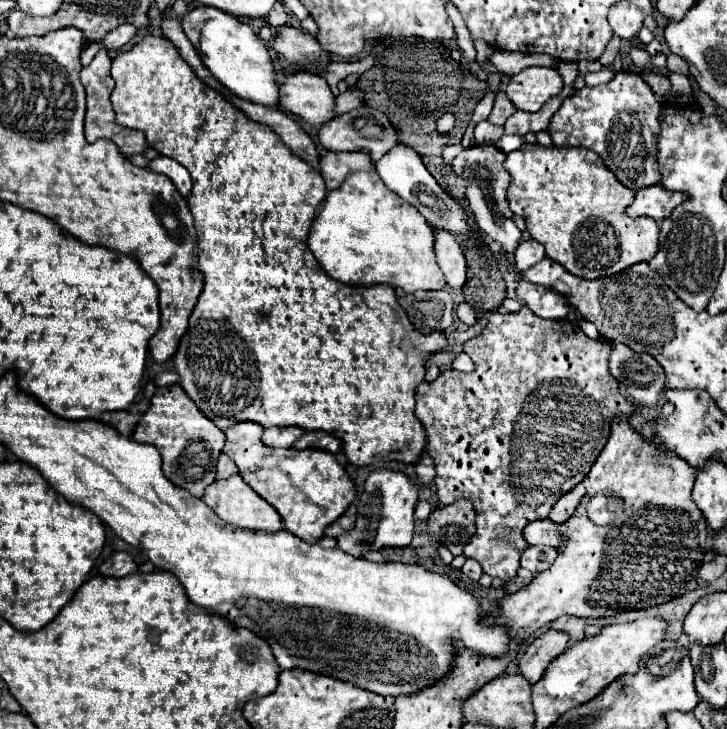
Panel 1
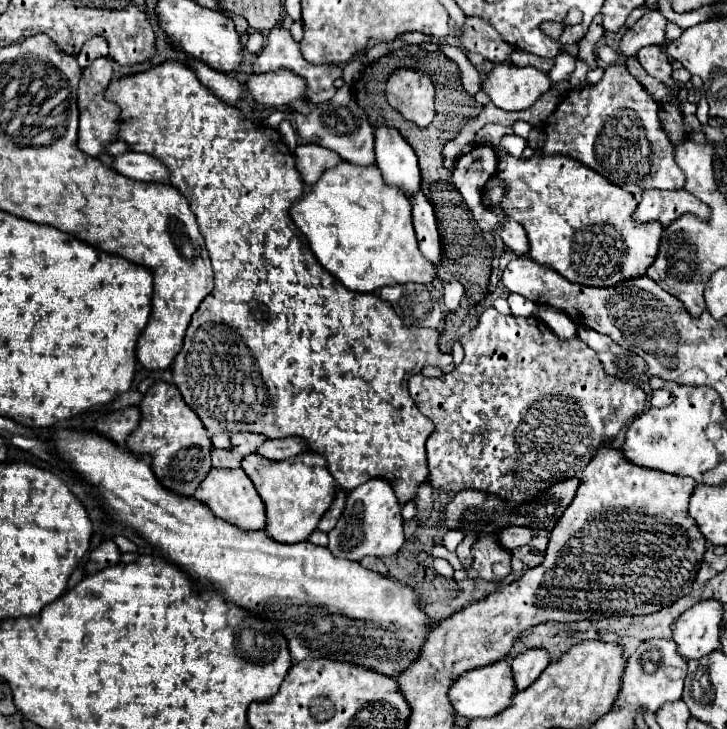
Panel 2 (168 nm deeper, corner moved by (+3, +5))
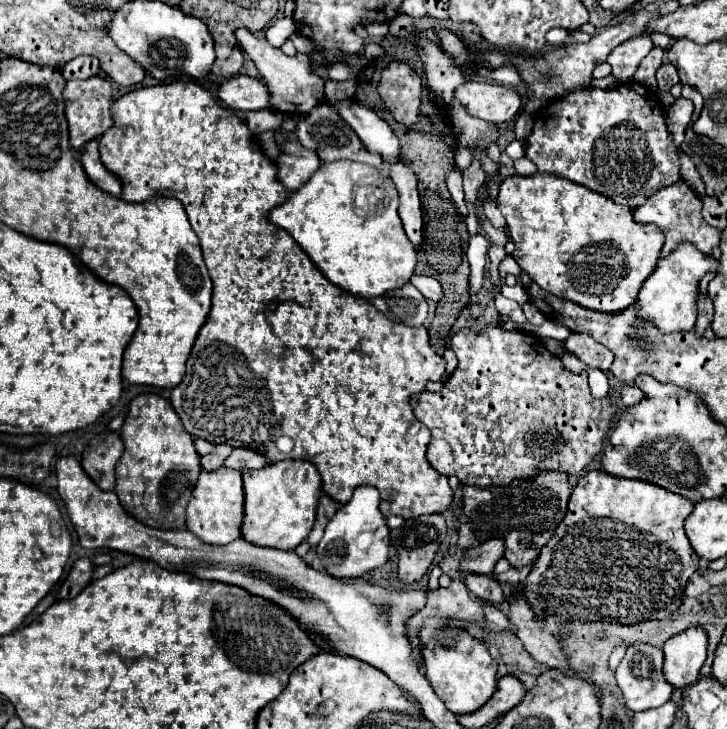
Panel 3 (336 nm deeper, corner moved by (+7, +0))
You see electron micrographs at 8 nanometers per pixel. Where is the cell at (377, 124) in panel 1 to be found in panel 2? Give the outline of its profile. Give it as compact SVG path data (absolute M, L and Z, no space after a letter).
M346 84L330 100L314 106L310 114L296 116L296 130L306 142L324 146L350 164L374 164L374 128L368 124L364 110L356 104L350 86Z

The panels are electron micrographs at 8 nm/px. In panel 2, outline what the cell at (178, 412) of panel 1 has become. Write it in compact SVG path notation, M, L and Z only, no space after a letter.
M166 382L152 384L138 408L140 424L128 436L126 448L136 456L140 454L152 456L152 472L166 490L178 496L194 496L196 488L212 468L210 464L212 444L208 432L202 428L202 422L198 420L198 416L194 416L190 408L186 408L186 402L182 400L178 388Z

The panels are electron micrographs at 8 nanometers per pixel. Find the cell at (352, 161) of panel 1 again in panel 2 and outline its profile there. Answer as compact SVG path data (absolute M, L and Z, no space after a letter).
M300 144L294 150L294 158L296 158L296 168L302 176L302 182L306 186L312 186L326 168L332 168L342 162L342 158L338 154L326 150L318 144Z

